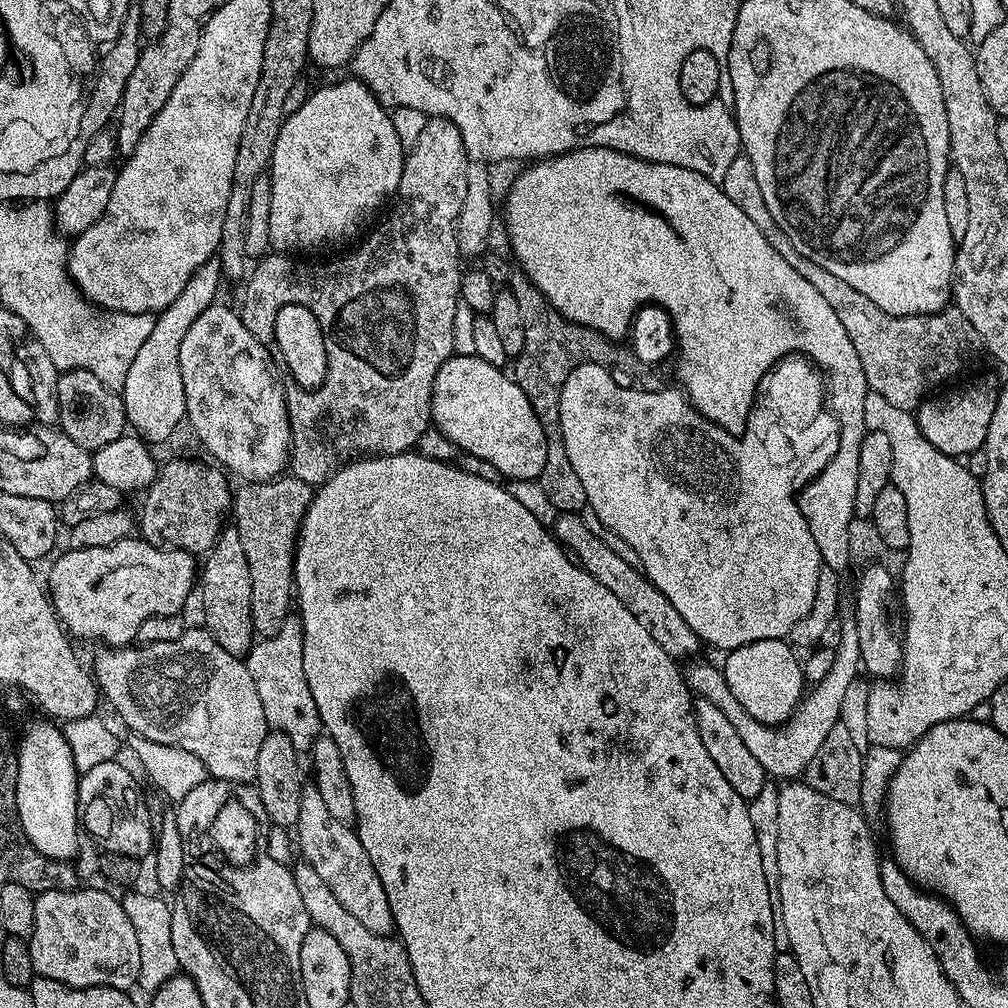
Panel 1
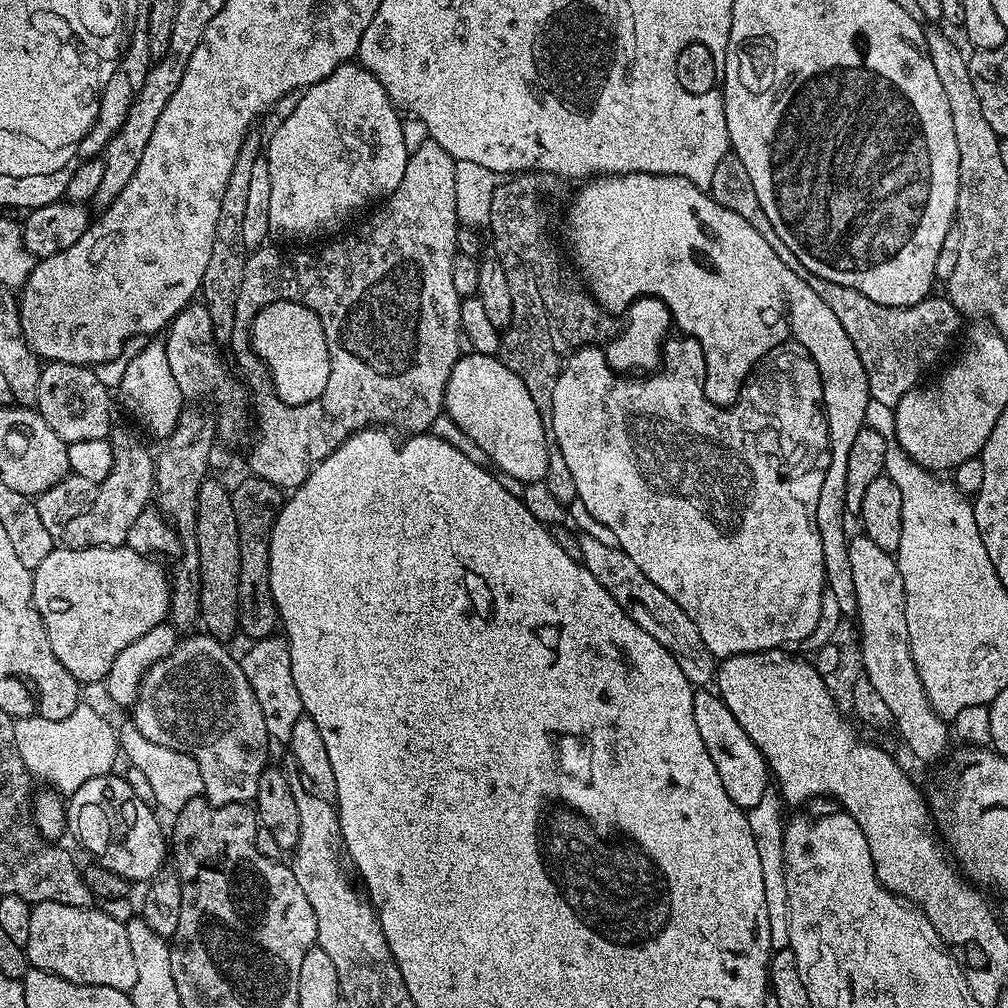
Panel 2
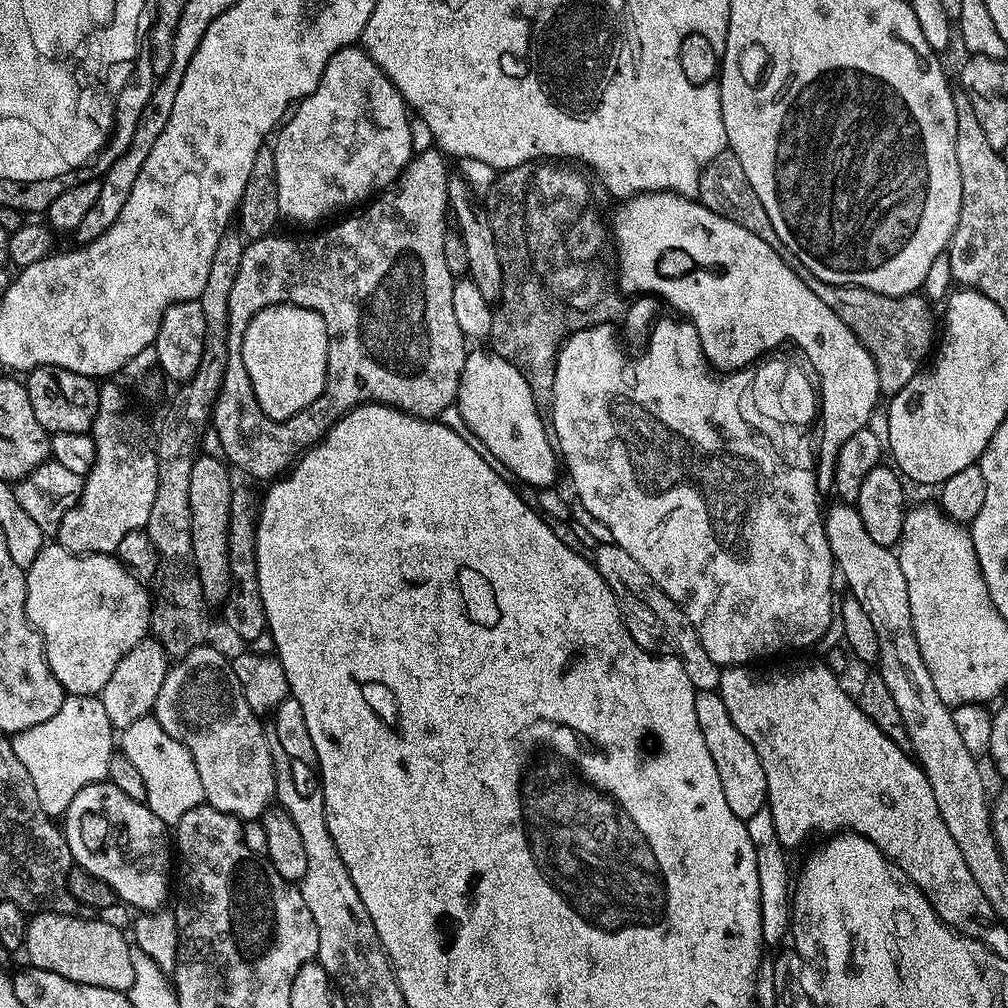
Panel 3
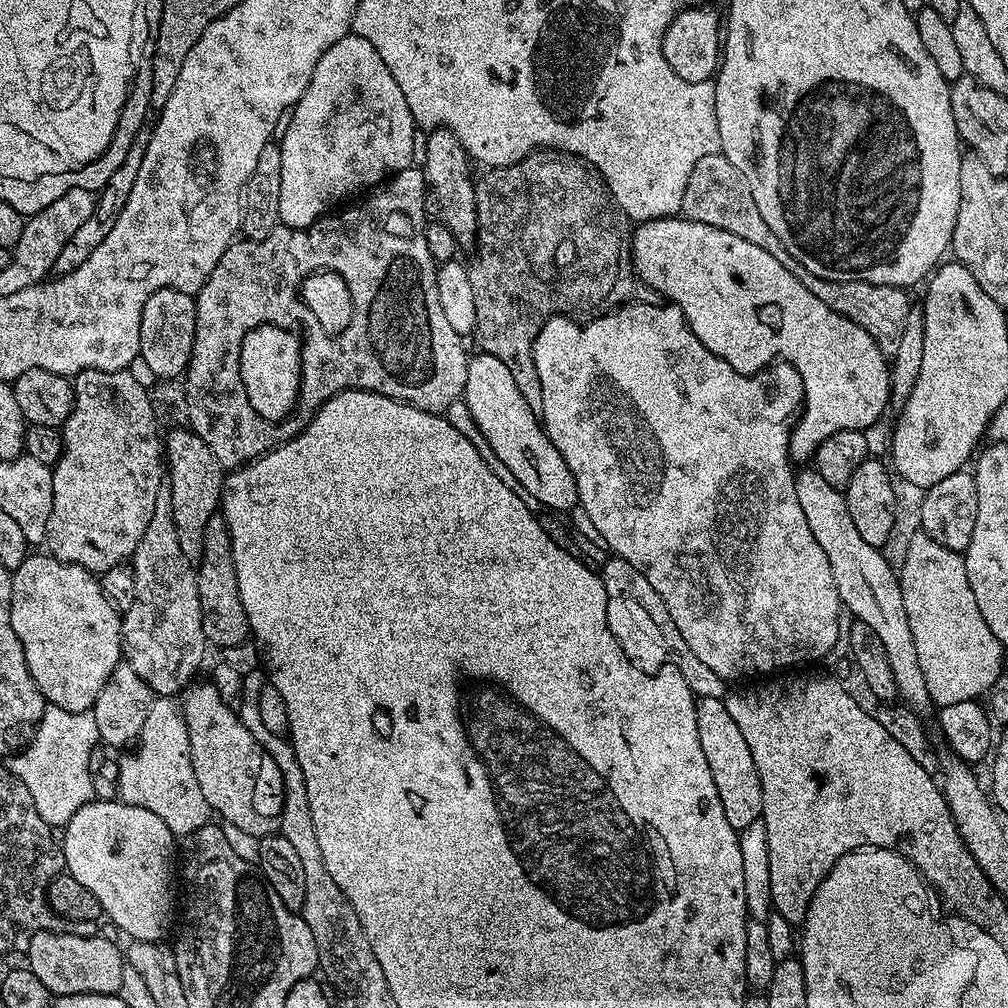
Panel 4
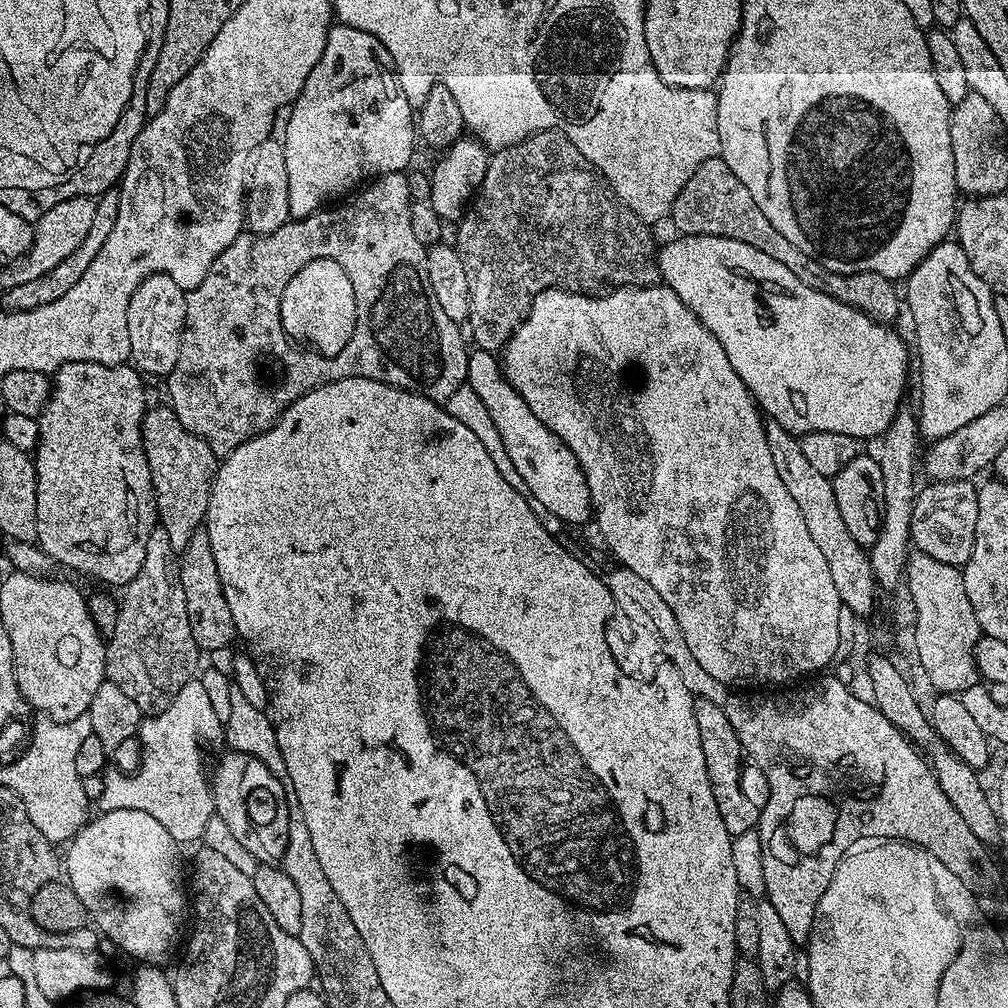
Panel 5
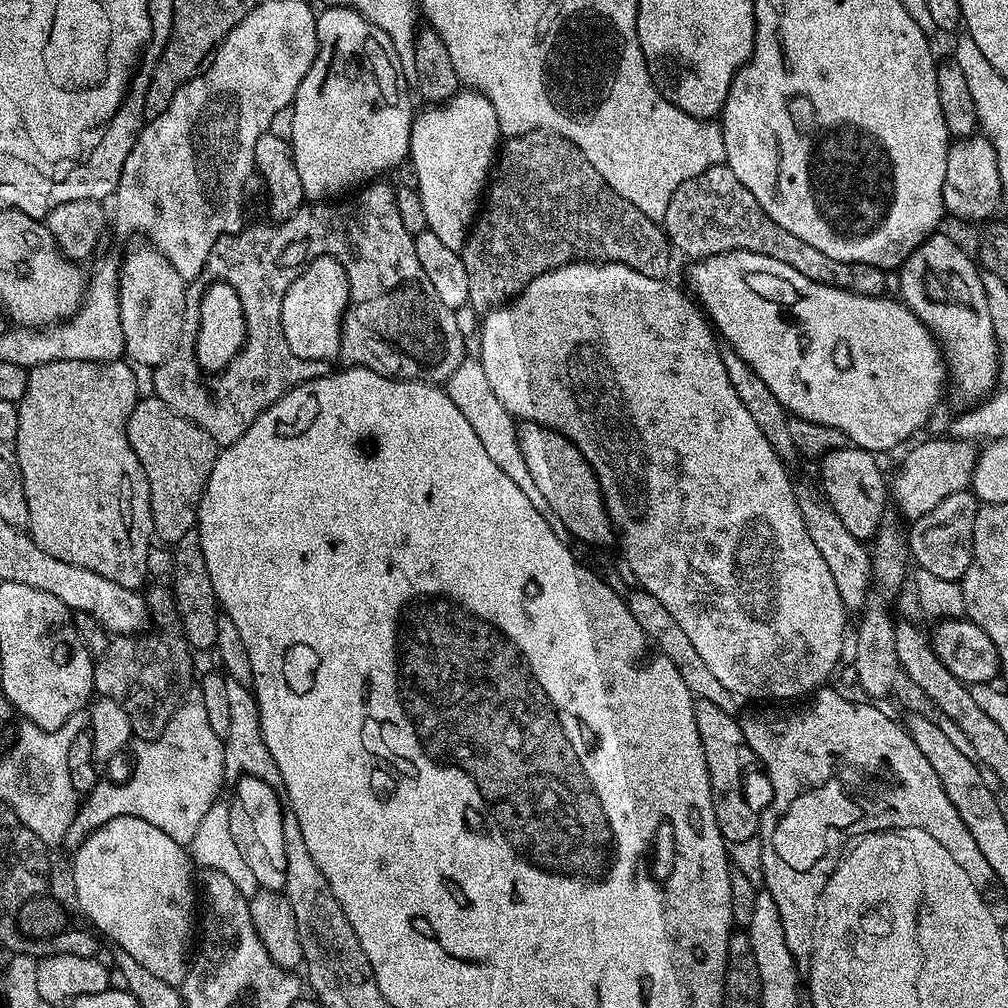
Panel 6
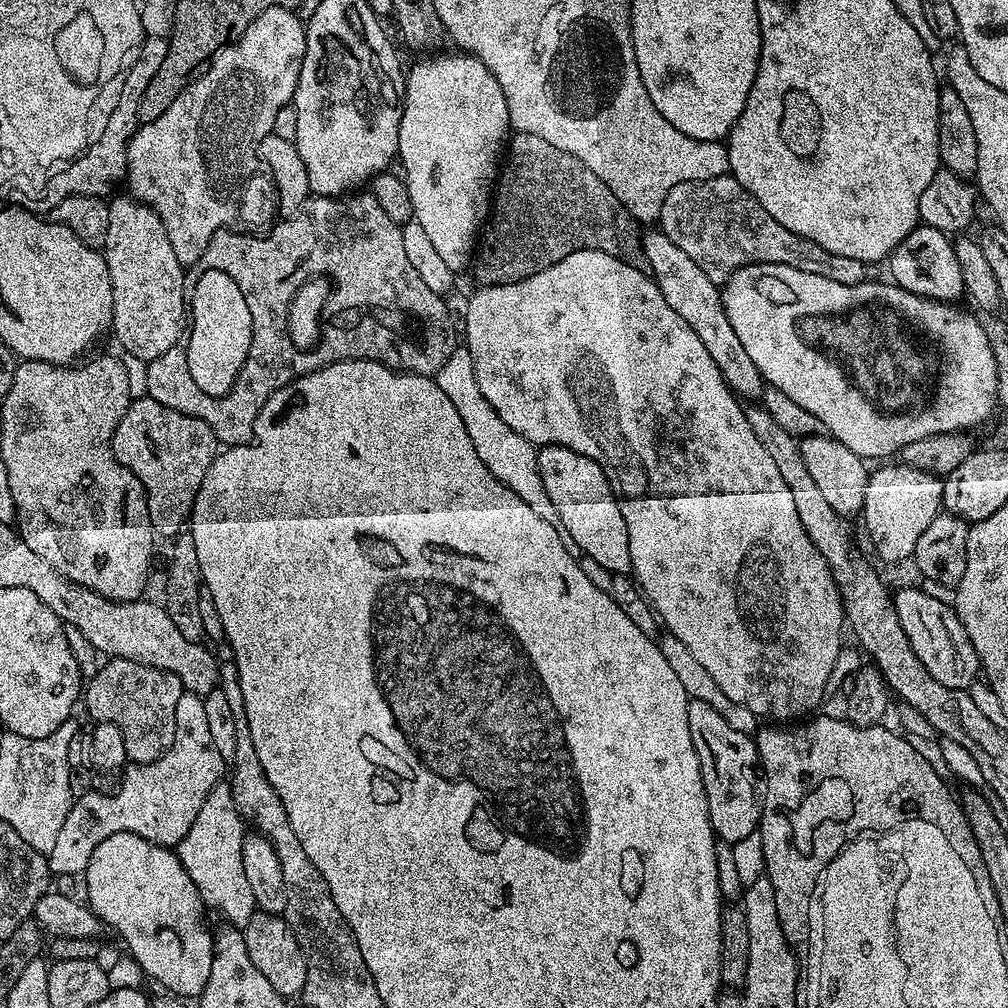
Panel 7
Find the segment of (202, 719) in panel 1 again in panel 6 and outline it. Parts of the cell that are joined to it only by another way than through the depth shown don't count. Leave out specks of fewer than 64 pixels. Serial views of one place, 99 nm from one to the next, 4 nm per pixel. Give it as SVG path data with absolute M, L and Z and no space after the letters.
M241 776L235 781L233 788L236 789L232 792L228 809L230 834L234 837L234 843L237 844L242 858L246 858L246 866L254 870L257 885L266 892L283 892L286 886L285 805L277 789L271 788L262 778Z

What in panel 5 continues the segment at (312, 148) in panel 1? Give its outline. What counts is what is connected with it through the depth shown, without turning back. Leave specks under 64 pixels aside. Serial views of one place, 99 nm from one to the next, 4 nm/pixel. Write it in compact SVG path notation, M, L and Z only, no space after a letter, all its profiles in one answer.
M339 22L333 23L329 28L326 46L322 50L322 58L318 58L318 66L310 70L310 78L306 78L306 86L302 86L288 114L288 121L284 124L282 143L286 154L286 178L290 178L290 217L298 220L306 218L311 212L320 211L325 207L328 199L337 192L343 192L352 184L371 180L377 176L385 176L391 172L404 172L407 164L412 160L412 151L415 150L416 144L418 145L418 128L414 123L414 109L398 82L396 69L392 67L392 59L386 46L382 46L382 42L374 38L374 34L366 34L366 30L354 30L354 26L346 26Z

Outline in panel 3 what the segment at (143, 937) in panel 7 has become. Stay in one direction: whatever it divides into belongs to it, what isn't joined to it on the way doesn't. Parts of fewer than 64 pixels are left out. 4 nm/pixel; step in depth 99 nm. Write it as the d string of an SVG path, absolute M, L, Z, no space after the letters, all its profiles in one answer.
M91 784L74 794L74 802L70 802L62 817L62 831L70 846L75 867L104 882L119 903L121 900L132 908L140 908L136 910L141 913L154 912L165 907L164 899L168 896L170 832L148 809L147 804L134 798L126 798L126 794L122 794L122 790L118 790L118 786L113 784Z

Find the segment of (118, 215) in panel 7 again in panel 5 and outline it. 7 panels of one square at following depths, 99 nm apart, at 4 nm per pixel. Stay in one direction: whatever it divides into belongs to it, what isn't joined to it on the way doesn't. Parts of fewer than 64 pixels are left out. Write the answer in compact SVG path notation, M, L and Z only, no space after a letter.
M154 274L140 283L138 290L130 298L130 306L126 310L126 326L128 327L128 341L132 351L130 360L141 373L149 377L160 376L167 378L170 370L178 366L178 350L182 350L182 334L184 333L184 323L186 322L186 292L185 289L174 282L166 274Z

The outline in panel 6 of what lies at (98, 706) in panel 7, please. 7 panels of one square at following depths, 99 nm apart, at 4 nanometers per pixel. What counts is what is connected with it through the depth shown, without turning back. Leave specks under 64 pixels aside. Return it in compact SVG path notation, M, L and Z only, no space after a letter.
M160 632L153 640L126 636L109 639L106 654L95 657L92 665L95 695L118 702L130 718L133 737L141 736L139 739L144 742L157 740L166 730L180 701L194 684L193 653L183 635L173 632Z

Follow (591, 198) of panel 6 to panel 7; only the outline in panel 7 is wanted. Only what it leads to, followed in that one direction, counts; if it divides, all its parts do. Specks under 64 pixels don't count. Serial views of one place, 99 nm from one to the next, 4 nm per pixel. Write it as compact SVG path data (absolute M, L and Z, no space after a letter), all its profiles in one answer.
M516 132L506 144L506 155L494 185L490 215L483 225L470 272L476 275L475 283L480 286L513 284L522 278L530 278L530 274L538 274L538 270L546 270L546 266L554 266L554 262L562 262L566 254L574 254L578 250L602 250L640 266L645 259L642 236L639 231L636 233L636 228L637 221L624 209L622 202L618 202L610 186L594 174L594 170L574 158L574 154L566 154L566 150L550 146L550 142L538 134Z

